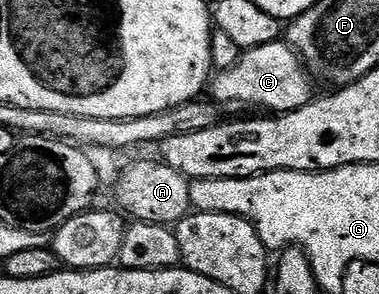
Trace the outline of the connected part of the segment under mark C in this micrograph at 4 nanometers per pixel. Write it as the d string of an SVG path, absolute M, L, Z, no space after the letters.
M279 39L266 46L247 49L234 66L217 71L210 80L210 96L221 106L253 104L256 108L264 108L260 110L283 114L298 110L314 99L312 84L313 77L304 67L300 55L292 49L291 44Z

